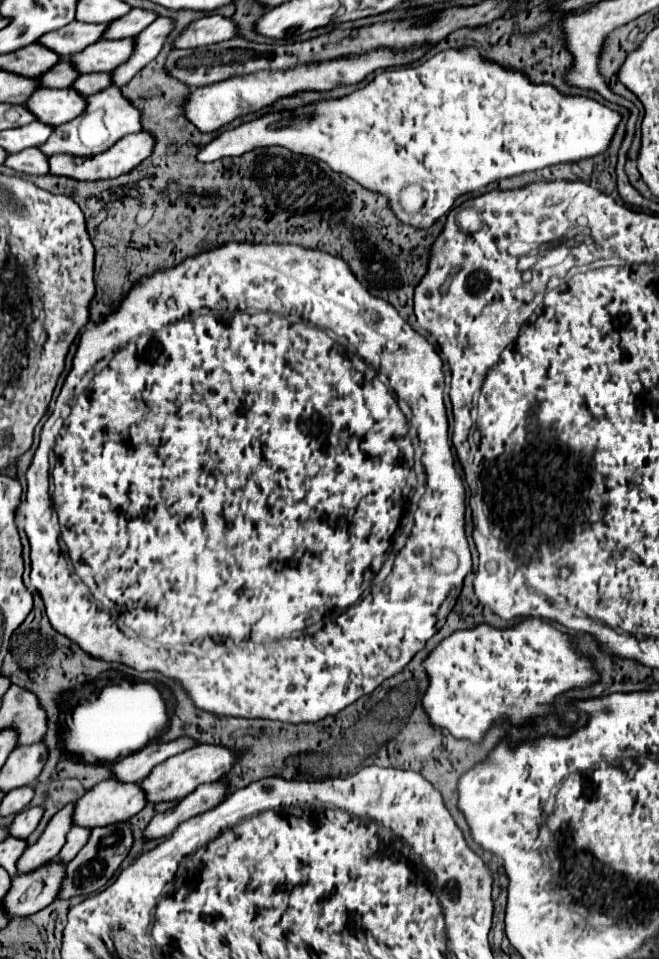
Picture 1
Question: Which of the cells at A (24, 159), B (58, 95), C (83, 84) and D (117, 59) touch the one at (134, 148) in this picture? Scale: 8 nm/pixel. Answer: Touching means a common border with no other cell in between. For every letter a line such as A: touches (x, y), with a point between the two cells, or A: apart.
A: touches (48, 163)
B: apart
C: apart
D: apart

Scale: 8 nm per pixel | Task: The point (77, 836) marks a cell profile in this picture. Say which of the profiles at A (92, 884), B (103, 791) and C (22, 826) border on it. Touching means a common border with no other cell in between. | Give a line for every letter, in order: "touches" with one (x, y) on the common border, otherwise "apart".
A: touches (81, 847)
B: touches (83, 826)
C: apart

